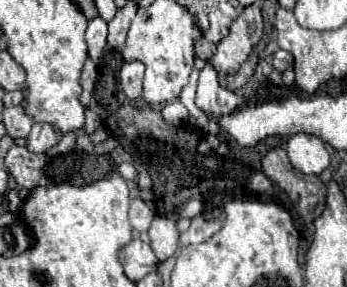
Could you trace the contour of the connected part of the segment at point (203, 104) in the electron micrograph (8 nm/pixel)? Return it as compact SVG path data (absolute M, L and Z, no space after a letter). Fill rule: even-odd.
M206 64L204 70L200 70L200 82L198 82L198 94L196 94L196 106L206 112L212 120L220 120L222 116L234 112L238 106L242 106L246 98L242 94L230 92L220 86L218 74Z

